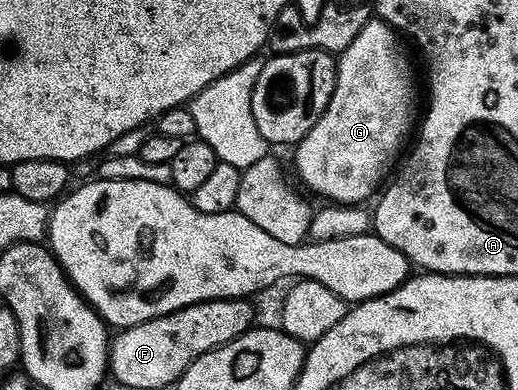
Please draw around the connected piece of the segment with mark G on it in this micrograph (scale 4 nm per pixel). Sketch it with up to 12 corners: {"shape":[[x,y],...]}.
{"shape":[[370,20],[293,158],[306,188],[372,199],[413,122],[398,31]]}

